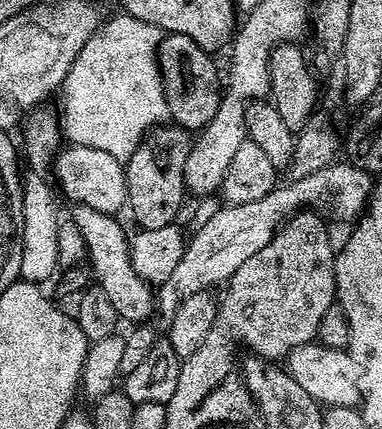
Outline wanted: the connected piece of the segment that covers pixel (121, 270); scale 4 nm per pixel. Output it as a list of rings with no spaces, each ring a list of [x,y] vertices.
[[[78,205],[70,209],[72,210],[69,215],[70,222],[75,223],[77,229],[81,229],[81,237],[85,237],[86,262],[89,264],[90,274],[97,286],[105,289],[105,294],[109,297],[113,309],[117,309],[120,320],[127,322],[128,319],[128,324],[131,325],[139,325],[150,320],[147,318],[151,314],[154,316],[157,311],[157,295],[152,284],[146,283],[137,273],[137,269],[133,269],[129,235],[128,232],[123,232],[118,218]]]

